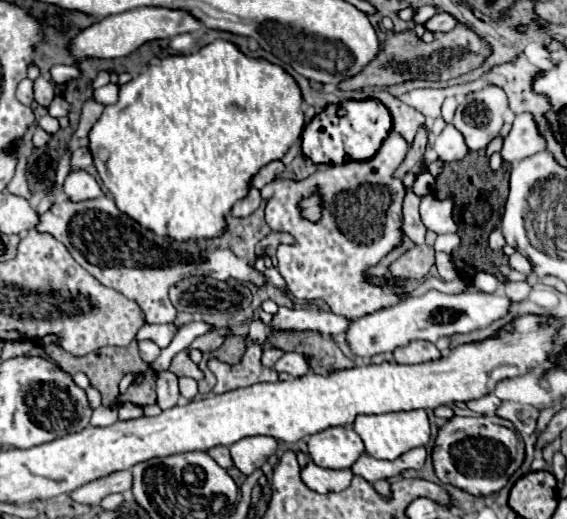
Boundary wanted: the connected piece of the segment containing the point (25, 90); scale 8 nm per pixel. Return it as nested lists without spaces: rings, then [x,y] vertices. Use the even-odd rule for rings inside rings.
[[[24,79],[24,81],[18,85],[16,97],[18,97],[18,101],[24,103],[24,105],[30,105],[30,103],[34,101],[34,95],[32,95],[32,81],[30,81],[30,79]]]

